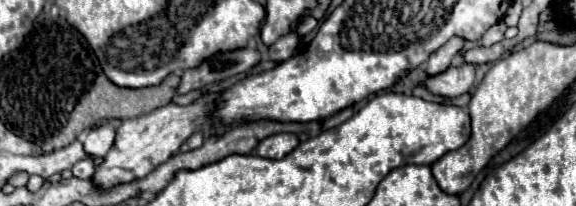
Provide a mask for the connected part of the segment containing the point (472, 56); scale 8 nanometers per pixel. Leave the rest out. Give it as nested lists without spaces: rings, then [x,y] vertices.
[[[497,43],[493,47],[475,47],[475,49],[469,49],[465,53],[465,61],[467,63],[473,63],[473,65],[483,65],[483,63],[493,63],[497,59],[501,59],[505,53],[505,47],[503,43]]]

